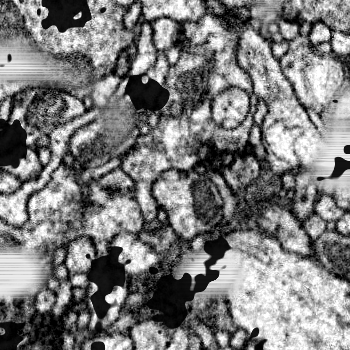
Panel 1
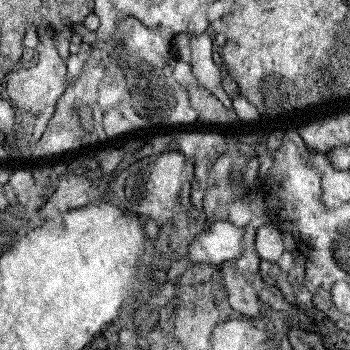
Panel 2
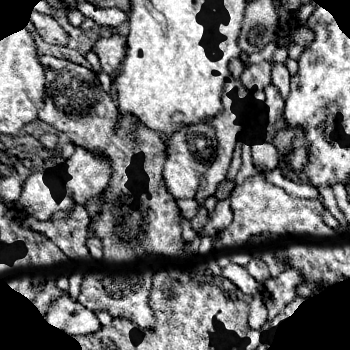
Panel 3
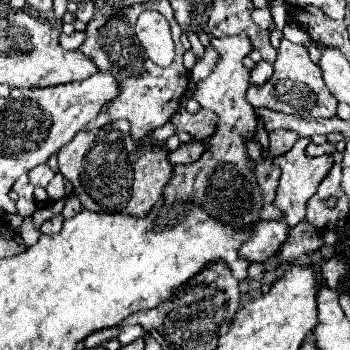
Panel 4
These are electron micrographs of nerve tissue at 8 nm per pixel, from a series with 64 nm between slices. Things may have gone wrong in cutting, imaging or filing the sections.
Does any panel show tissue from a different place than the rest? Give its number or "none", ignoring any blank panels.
none

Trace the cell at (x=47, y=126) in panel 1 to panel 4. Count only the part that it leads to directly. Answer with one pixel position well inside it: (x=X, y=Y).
(x=297, y=89)

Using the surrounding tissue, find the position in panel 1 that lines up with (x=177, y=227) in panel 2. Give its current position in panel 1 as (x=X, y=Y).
(x=171, y=238)

